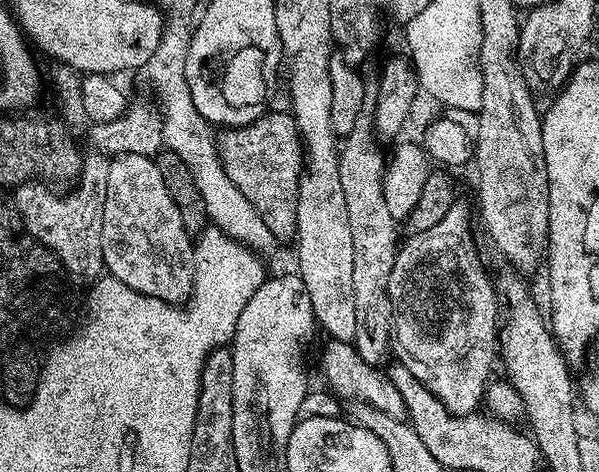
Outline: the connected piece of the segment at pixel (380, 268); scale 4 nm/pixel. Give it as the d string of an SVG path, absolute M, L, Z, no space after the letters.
M362 115L357 120L357 128L349 132L339 153L341 163L339 183L343 183L343 195L347 199L347 219L351 219L351 243L355 247L355 268L351 271L351 287L355 291L355 335L353 336L355 352L366 365L378 367L377 365L384 363L385 356L389 353L389 343L391 347L393 307L388 295L388 280L399 248L399 238L397 239L399 221L391 215L391 211L387 211L387 199L383 199L381 179L387 161L384 156L381 158L381 153L373 142L374 134L369 130L370 125L370 118Z

